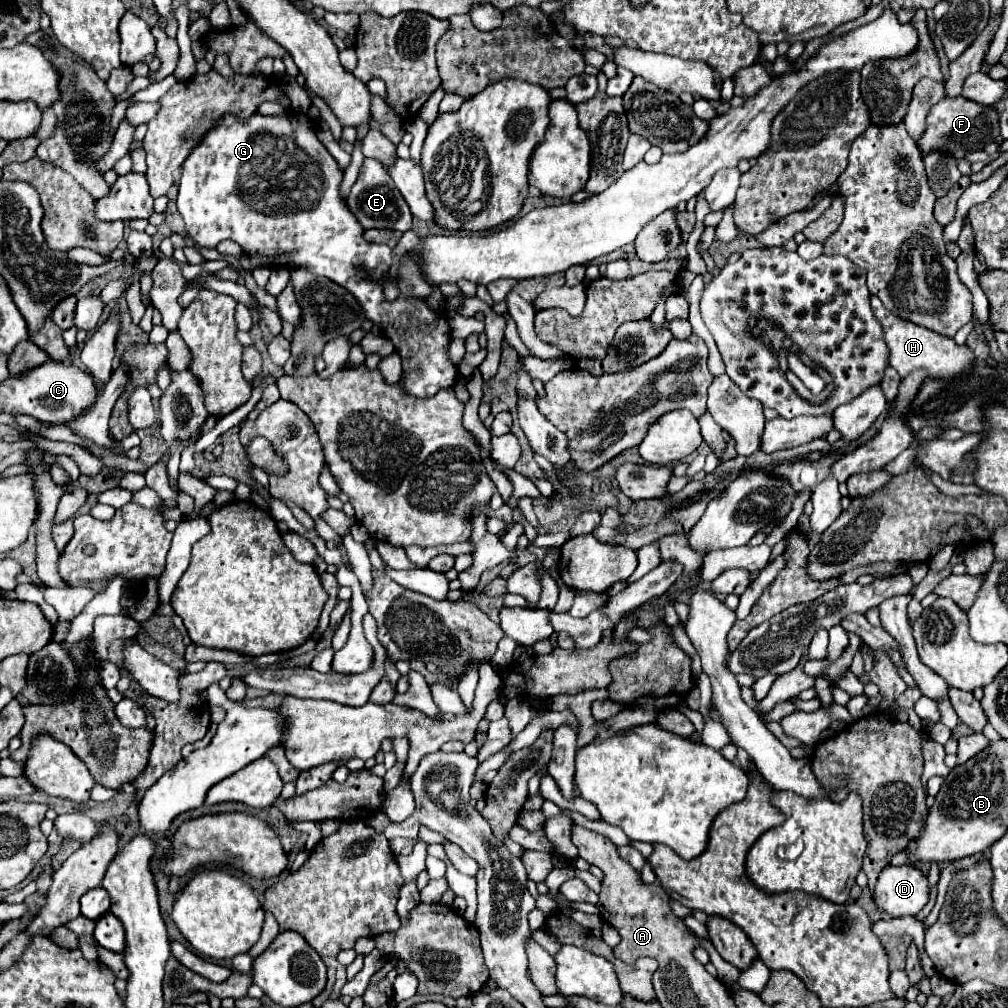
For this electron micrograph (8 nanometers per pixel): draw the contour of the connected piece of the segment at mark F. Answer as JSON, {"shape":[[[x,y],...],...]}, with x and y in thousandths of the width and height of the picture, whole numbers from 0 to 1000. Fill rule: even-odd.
{"shape":[[[935,98],[931,104],[927,104],[923,108],[923,114],[919,116],[921,128],[917,132],[917,136],[913,138],[913,148],[915,150],[923,150],[927,146],[931,146],[933,150],[942,150],[948,158],[956,158],[960,152],[964,150],[972,150],[976,144],[988,140],[988,136],[992,134],[992,122],[990,122],[990,112],[986,106],[976,106],[970,104],[962,98]]]}

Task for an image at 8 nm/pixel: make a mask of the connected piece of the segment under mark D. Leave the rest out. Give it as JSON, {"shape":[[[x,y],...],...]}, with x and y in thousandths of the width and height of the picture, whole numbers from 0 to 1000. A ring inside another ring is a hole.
{"shape":[[[881,858],[869,876],[869,898],[883,910],[909,908],[921,896],[921,872],[903,858]]]}

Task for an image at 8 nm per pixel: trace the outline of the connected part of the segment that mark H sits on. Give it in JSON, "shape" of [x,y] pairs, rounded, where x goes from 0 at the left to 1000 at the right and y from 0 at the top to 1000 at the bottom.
{"shape":[[[865,295],[865,307],[867,307],[869,316],[877,324],[879,340],[883,344],[883,362],[891,368],[893,374],[899,374],[907,366],[921,366],[923,374],[940,376],[940,374],[946,374],[948,370],[956,368],[958,364],[962,364],[962,360],[966,358],[966,352],[964,352],[964,348],[960,344],[954,344],[946,336],[931,332],[931,330],[927,330],[927,328],[919,326],[919,324],[913,324],[909,320],[893,316],[891,313],[883,311],[875,303],[875,299],[871,295]]]}

